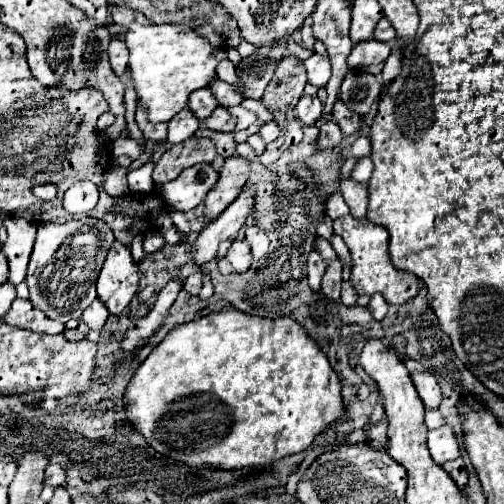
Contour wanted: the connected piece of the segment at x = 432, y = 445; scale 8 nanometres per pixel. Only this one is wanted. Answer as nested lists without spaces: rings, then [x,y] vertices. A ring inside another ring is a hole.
[[[441,426],[437,430],[429,430],[427,434],[427,442],[429,442],[429,450],[431,450],[431,458],[437,464],[443,464],[447,460],[455,460],[459,458],[459,444],[457,444],[457,436],[455,430],[451,426]]]

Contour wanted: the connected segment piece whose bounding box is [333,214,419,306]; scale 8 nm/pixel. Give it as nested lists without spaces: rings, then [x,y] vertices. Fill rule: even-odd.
[[[343,216],[337,218],[333,222],[333,230],[335,234],[339,234],[345,244],[349,246],[351,258],[353,258],[353,272],[351,272],[351,284],[359,294],[383,294],[383,298],[389,304],[405,304],[409,300],[413,300],[419,292],[419,280],[415,276],[405,276],[405,272],[397,272],[397,268],[393,268],[391,258],[389,258],[389,232],[385,232],[385,228],[381,228],[379,224],[373,224],[371,220],[363,218],[353,218]]]

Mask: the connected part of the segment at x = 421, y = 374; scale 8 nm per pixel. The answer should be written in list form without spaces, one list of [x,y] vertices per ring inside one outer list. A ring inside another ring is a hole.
[[[403,358],[403,364],[407,366],[423,404],[427,408],[439,408],[439,404],[441,404],[441,388],[437,384],[435,376],[421,362],[417,362],[413,358]]]

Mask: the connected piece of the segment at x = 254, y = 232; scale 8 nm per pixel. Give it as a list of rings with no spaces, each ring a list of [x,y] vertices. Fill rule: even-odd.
[[[249,226],[247,228],[245,242],[251,246],[251,252],[253,252],[255,260],[261,260],[267,254],[267,250],[269,250],[269,236],[259,226]]]

